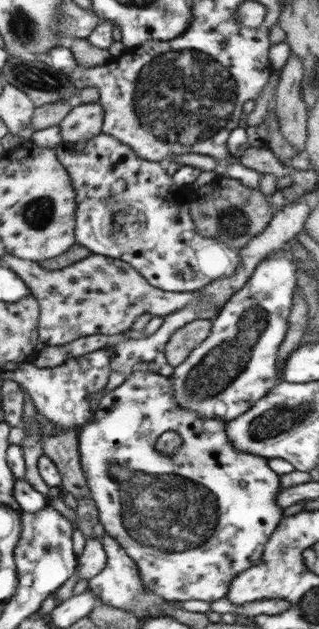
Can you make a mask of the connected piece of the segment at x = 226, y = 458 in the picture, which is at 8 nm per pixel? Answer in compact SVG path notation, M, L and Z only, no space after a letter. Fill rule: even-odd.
M139 371L131 373L125 381L115 389L104 393L93 417L89 418L83 427L79 429L79 455L80 463L87 479L90 497L94 500L98 512L98 522L103 525L105 532L113 537L123 550L133 559L141 575L143 587L147 593L155 593L165 601L189 601L199 599L201 601L217 601L226 597L229 592L229 584L233 577L239 573L250 571L254 567L261 568L261 557L267 540L273 531L280 525L283 519L283 510L275 502L280 488L279 474L275 473L267 463L265 457L243 453L233 447L233 443L227 437L227 421L219 419L203 419L191 409L181 409L173 399L173 379L156 373ZM165 431L176 431L182 439L182 444L173 455L159 454L155 450L154 443Z

